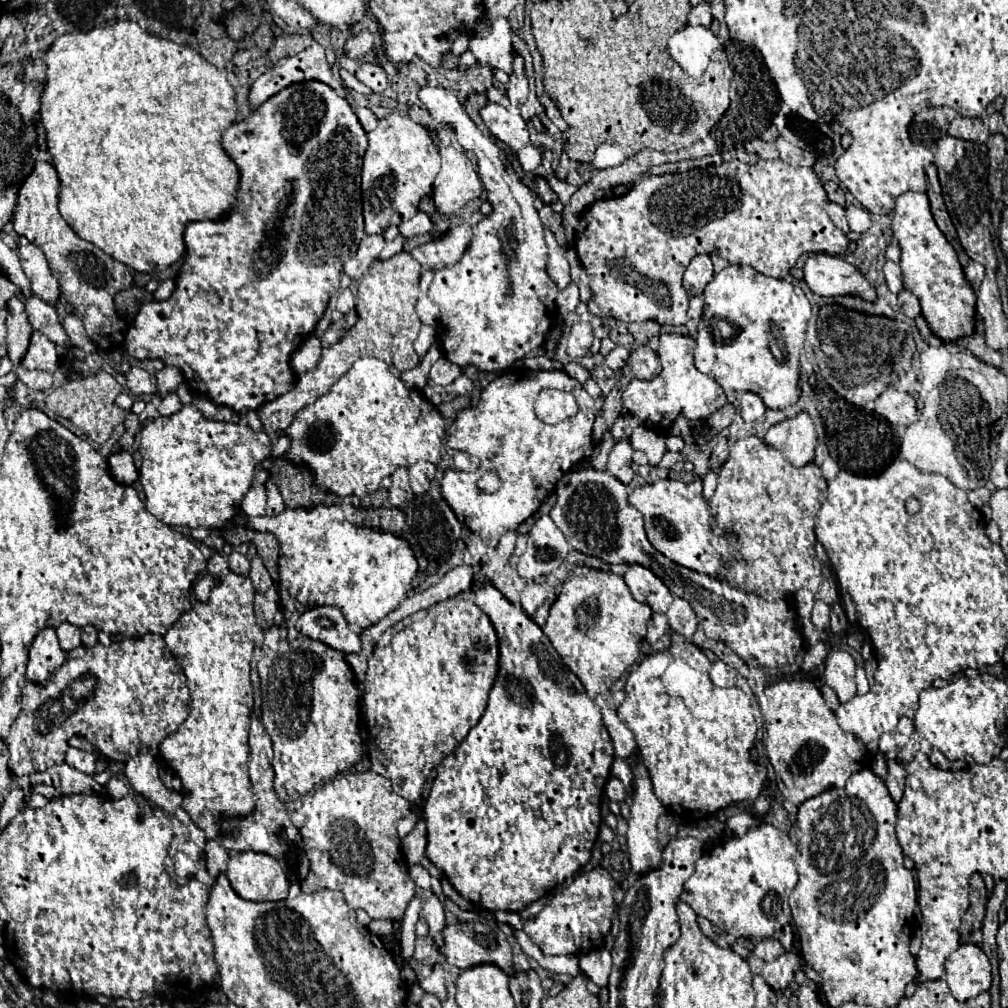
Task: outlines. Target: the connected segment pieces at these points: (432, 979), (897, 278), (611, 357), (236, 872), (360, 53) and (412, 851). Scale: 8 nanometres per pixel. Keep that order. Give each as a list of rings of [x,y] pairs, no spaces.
[[[438,968],[434,970],[434,974],[432,974],[432,976],[418,980],[418,986],[420,986],[424,992],[434,994],[438,1000],[444,1000],[444,996],[446,996],[444,980],[442,980],[442,974],[440,974],[440,970],[438,970]]]
[[[886,268],[886,274],[884,274],[884,276],[886,276],[886,286],[888,286],[888,290],[890,290],[892,294],[898,294],[898,292],[904,290],[900,270],[890,270],[890,268]]]
[[[616,346],[616,348],[606,356],[606,364],[608,364],[608,368],[612,368],[612,370],[620,370],[620,368],[624,366],[626,358],[628,358],[628,350],[626,350],[624,346]]]
[[[236,852],[228,860],[226,876],[240,898],[252,902],[284,900],[288,882],[280,866],[262,852]]]
[[[362,30],[360,34],[350,36],[346,40],[344,52],[346,52],[346,56],[350,56],[354,60],[360,60],[360,58],[364,58],[372,50],[372,46],[374,46],[374,34],[370,34],[368,30]]]
[[[422,820],[416,822],[414,830],[402,840],[404,856],[410,864],[422,864],[424,862],[424,848],[426,848],[426,824]]]

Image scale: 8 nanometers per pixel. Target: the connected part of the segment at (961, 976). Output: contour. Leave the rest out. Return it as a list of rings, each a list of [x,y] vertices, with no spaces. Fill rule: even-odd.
[[[962,944],[944,962],[944,980],[956,1000],[968,1000],[990,990],[990,962],[976,944]]]

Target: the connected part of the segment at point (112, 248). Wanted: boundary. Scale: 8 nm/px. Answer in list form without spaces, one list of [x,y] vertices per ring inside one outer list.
[[[116,20],[110,26],[98,26],[88,32],[72,32],[62,34],[54,40],[54,44],[44,52],[46,76],[48,82],[40,96],[40,116],[46,128],[48,150],[54,158],[54,166],[58,166],[58,176],[62,182],[62,194],[58,202],[58,212],[64,222],[86,242],[98,246],[114,260],[124,266],[141,272],[152,273],[162,271],[184,254],[184,230],[194,220],[218,220],[228,206],[230,194],[238,182],[238,168],[234,160],[224,152],[220,140],[222,132],[236,120],[236,92],[232,84],[226,80],[222,72],[218,72],[204,56],[190,50],[188,46],[174,44],[170,40],[148,34],[134,20]]]

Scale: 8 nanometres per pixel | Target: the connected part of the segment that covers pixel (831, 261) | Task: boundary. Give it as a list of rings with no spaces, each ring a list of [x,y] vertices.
[[[824,252],[810,254],[804,264],[804,282],[818,296],[856,294],[864,300],[872,300],[876,296],[862,272],[850,266],[844,258]]]

